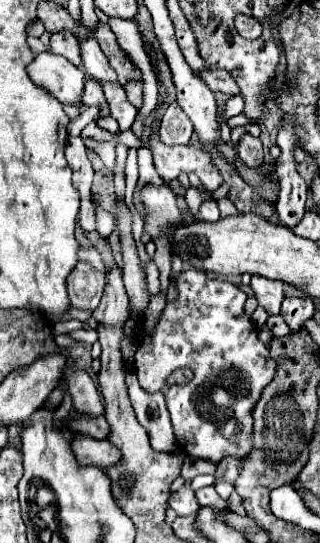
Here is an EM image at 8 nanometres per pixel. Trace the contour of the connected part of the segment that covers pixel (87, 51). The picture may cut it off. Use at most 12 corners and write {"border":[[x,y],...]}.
{"border":[[96,38],[80,42],[82,64],[88,76],[104,82],[116,72]]}

